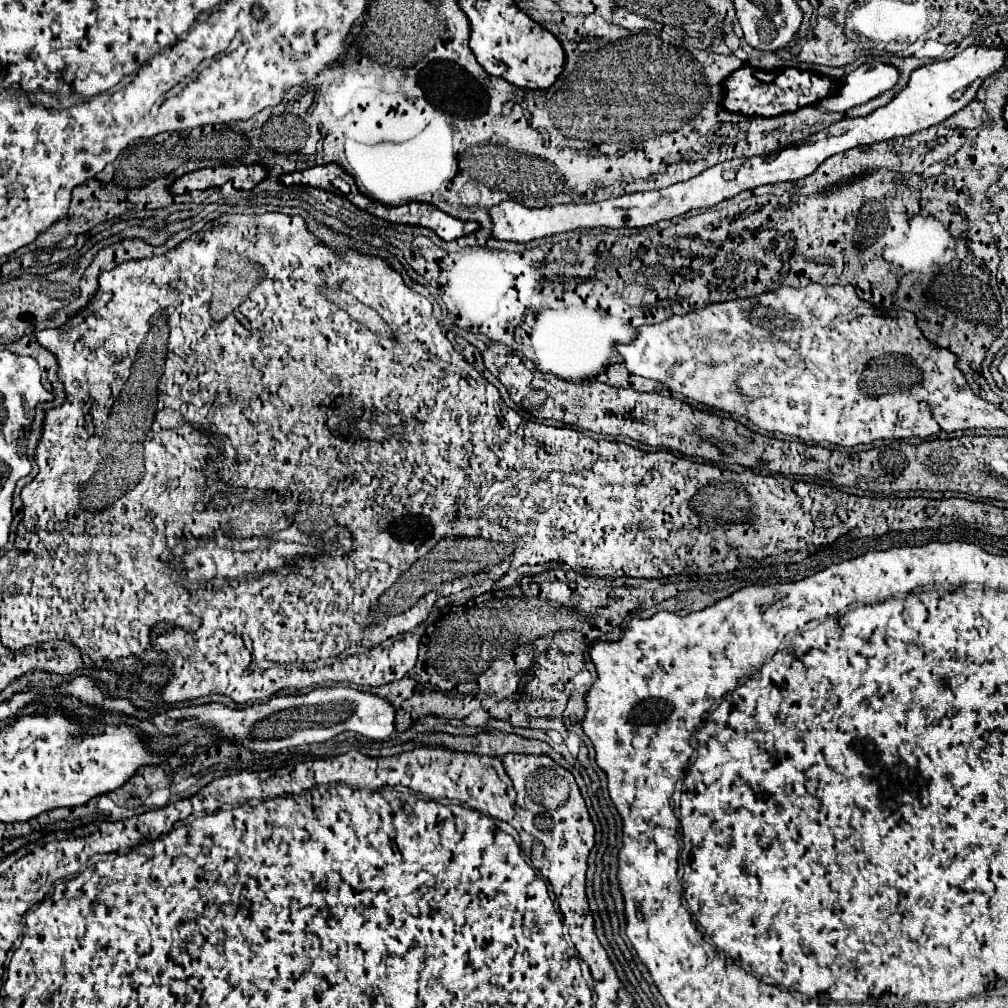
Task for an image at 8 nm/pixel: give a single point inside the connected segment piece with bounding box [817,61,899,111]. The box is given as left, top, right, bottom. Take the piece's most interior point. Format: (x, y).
(871, 79)

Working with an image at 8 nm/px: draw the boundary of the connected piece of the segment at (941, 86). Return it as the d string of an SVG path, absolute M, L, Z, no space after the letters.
M973 45L961 53L957 53L951 59L935 61L929 65L923 65L911 73L909 85L895 95L885 107L879 107L877 111L865 115L865 117L853 117L853 119L841 119L827 129L807 137L801 145L789 145L785 149L773 151L769 155L761 157L749 157L749 159L731 159L721 165L705 169L701 175L675 183L669 189L659 191L641 191L633 195L621 195L617 199L607 199L601 203L591 205L551 205L541 209L527 209L515 201L503 201L495 207L491 207L489 215L493 219L493 235L501 241L517 241L527 243L541 237L551 237L557 233L573 231L573 229L601 229L601 227L645 227L653 225L663 219L673 219L677 215L689 213L691 209L703 209L713 207L725 199L731 199L739 195L741 191L755 189L767 183L779 183L779 181L797 181L807 175L811 175L827 157L843 153L847 149L859 147L859 145L871 145L877 141L887 141L895 137L907 137L917 131L929 129L937 123L943 123L953 113L965 109L973 99L981 83L991 77L995 71L1003 67L1007 59L1005 47L983 47Z

